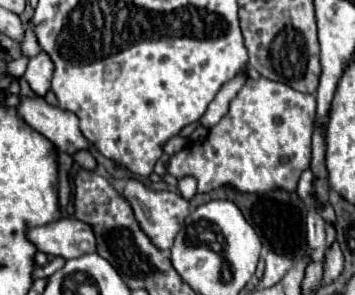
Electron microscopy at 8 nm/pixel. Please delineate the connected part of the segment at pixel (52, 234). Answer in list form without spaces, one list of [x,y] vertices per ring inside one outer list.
[[[63,217],[55,223],[29,229],[29,241],[47,255],[59,255],[65,259],[81,257],[95,251],[95,233],[89,223],[73,217]]]

